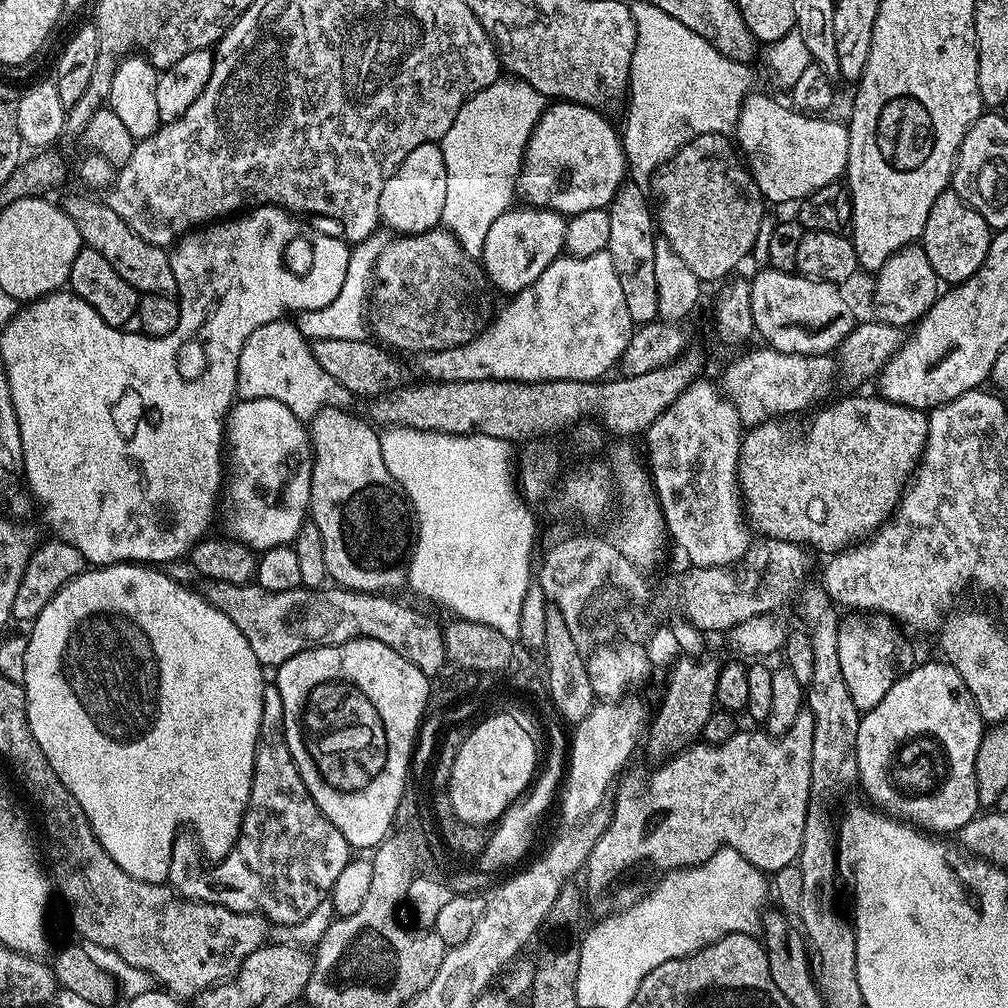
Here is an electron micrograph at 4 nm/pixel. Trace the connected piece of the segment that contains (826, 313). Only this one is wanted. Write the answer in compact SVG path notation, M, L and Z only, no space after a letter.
M768 266L765 272L751 277L750 310L754 314L754 329L765 345L786 354L806 354L807 356L826 356L835 353L852 332L852 308L841 289L828 280L814 280L811 276L802 276L790 272L779 272Z

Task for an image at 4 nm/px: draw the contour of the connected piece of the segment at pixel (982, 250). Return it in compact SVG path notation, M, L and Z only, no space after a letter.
M946 190L934 198L934 206L930 206L930 218L926 218L922 247L926 258L930 258L930 266L934 266L937 281L948 286L959 286L966 282L982 266L986 258L986 250L990 250L994 232L989 228L986 218L971 208L957 192Z

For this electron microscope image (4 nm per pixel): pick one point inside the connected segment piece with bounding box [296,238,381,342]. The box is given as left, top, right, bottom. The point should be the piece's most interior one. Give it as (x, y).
(346, 317)

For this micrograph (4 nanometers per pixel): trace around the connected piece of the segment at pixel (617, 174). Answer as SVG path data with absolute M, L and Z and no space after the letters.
M556 102L545 107L544 112L540 116L540 121L534 126L532 137L528 139L528 148L524 152L524 163L520 170L520 179L518 181L518 192L521 197L525 196L527 203L533 208L553 208L555 212L563 212L565 217L571 218L578 215L582 210L598 210L599 208L607 208L611 204L614 194L625 183L626 173L630 168L630 160L624 151L624 142L618 128L615 128L606 117L603 111L597 110L595 107L587 104L570 104L567 102Z

